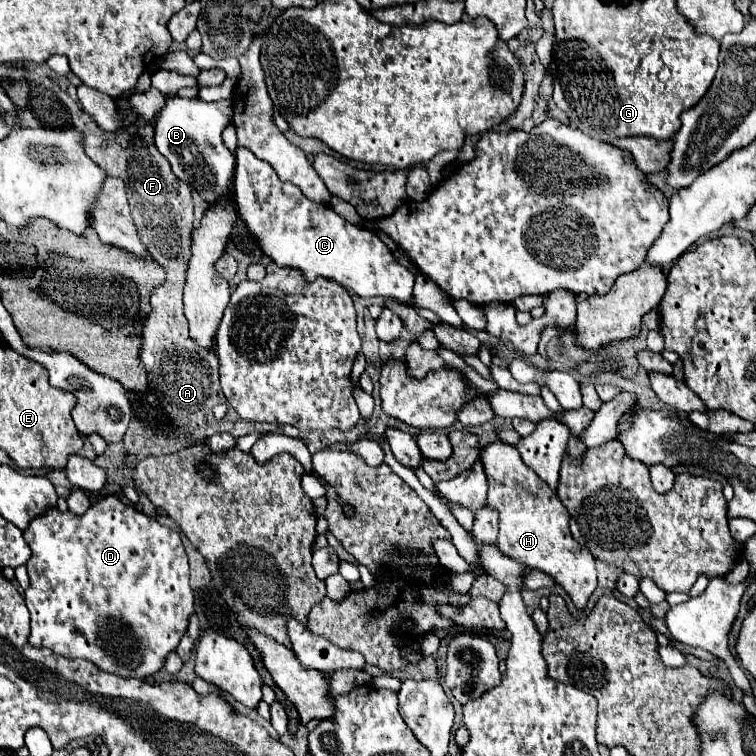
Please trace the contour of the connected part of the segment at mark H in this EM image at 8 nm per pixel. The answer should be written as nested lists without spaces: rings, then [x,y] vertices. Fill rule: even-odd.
[[[495,440],[481,448],[479,460],[489,484],[487,506],[499,512],[497,548],[505,556],[513,556],[513,560],[545,572],[555,584],[563,586],[577,610],[583,610],[597,588],[597,572],[591,552],[579,546],[569,532],[567,508],[563,508],[557,494],[523,464],[515,446]]]

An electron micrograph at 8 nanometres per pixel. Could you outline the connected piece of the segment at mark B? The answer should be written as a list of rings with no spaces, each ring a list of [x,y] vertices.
[[[167,94],[161,112],[155,116],[153,142],[157,150],[169,160],[173,174],[185,180],[193,190],[201,192],[201,198],[207,204],[217,202],[219,196],[227,196],[233,184],[235,158],[221,140],[221,132],[231,118],[233,100],[205,102],[199,98],[181,98],[177,94]]]

